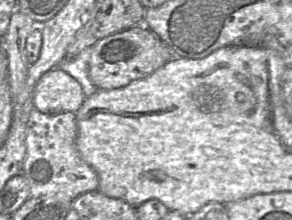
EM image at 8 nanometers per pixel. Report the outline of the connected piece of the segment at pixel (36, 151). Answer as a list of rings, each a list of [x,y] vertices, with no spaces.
[[[36,108],[32,109],[27,123],[26,157],[21,171],[30,186],[30,197],[63,194],[75,199],[83,193],[98,189],[96,171],[83,160],[77,149],[77,134],[74,112],[45,114]]]

